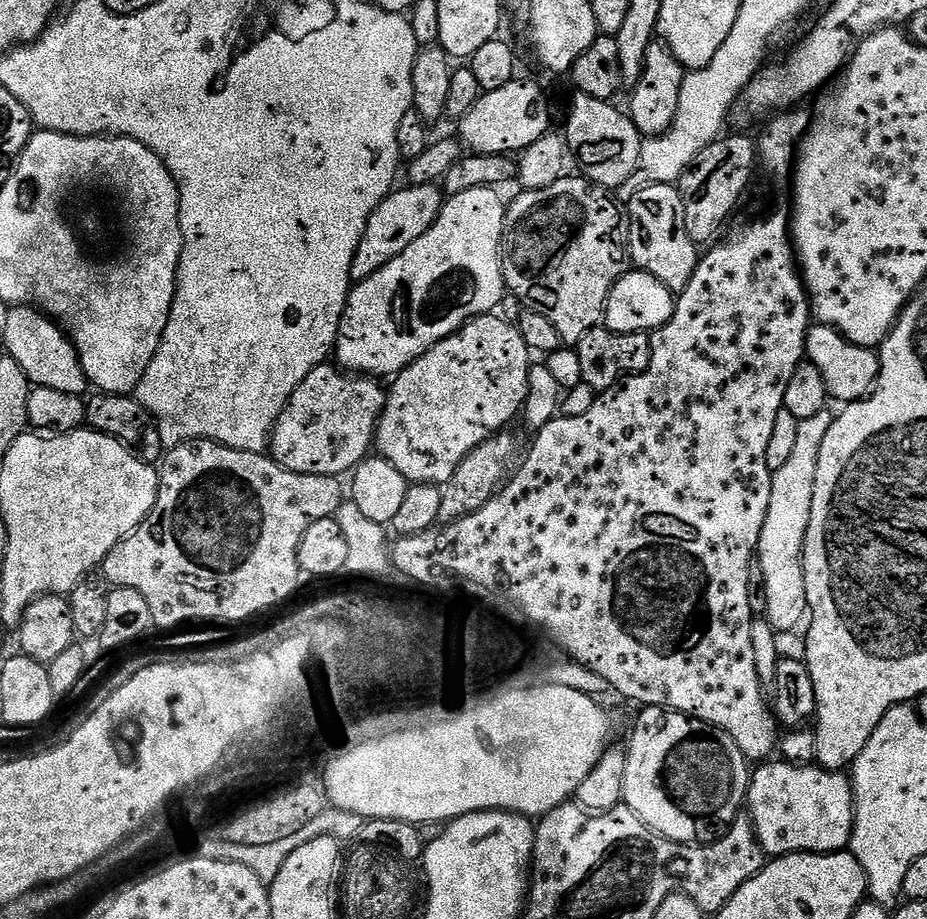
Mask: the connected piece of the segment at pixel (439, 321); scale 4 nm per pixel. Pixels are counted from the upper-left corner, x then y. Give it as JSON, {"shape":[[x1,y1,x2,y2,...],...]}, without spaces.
{"shape":[[479,188,448,196,434,226,430,226,430,230,426,230,418,242,406,246,406,250,382,266,378,274,359,281,349,291,334,349,335,363,343,371,369,378,395,378,406,366,422,358,426,350,459,332,474,318,495,313,499,309,496,307,506,297,500,261,506,200,500,194,494,188]]}

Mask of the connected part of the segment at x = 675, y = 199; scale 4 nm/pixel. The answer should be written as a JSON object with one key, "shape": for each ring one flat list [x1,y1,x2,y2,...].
{"shape":[[648,184,638,189,631,200,626,204,626,215,628,218,627,246,630,260,639,271,654,274,658,282,666,285,673,294,683,292,684,287,690,282,696,265,700,263,701,253,697,244,692,241,690,234,686,234,686,222,682,210,682,198,680,189,676,184]]}

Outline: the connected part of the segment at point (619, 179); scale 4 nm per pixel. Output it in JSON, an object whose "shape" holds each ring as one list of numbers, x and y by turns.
{"shape":[[573,95,572,109,568,112,568,134,566,144,580,163,579,171,599,188,618,190,625,184,640,166,640,155,644,140,634,126,627,111,620,112,615,103]]}

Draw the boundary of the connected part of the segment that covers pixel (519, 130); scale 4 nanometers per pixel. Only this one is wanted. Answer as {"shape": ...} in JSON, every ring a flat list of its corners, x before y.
{"shape":[[517,78,506,82,498,90,490,90,481,95,480,101,458,121,458,139,469,153,481,156,482,154,494,154,495,156,507,156,509,154,524,153,528,147,533,146,540,138,550,132,550,123,552,116,548,113,548,100,544,97,544,92,532,80,523,80]]}

